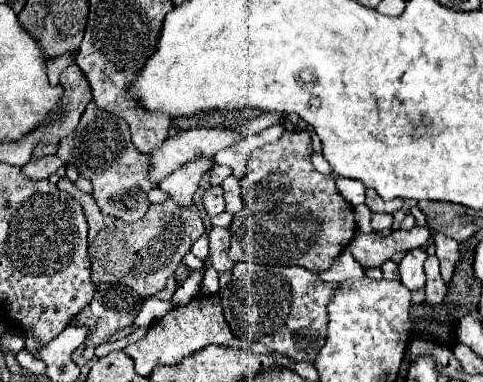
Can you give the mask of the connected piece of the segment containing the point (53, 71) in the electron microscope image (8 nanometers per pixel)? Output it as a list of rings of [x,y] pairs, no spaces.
[[[62,55],[58,59],[48,59],[46,61],[46,71],[48,71],[48,77],[50,77],[50,83],[52,85],[58,85],[58,77],[60,73],[74,61],[74,55]]]

